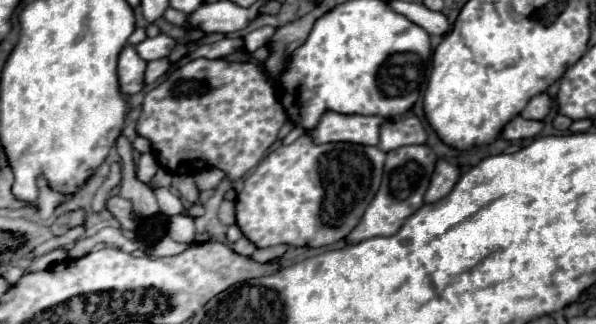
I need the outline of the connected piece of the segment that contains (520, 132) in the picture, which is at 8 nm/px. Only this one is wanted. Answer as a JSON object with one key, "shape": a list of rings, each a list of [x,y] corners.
{"shape":[[[522,116],[512,118],[500,132],[504,140],[522,140],[522,138],[534,138],[542,130],[542,122],[536,120],[524,120]]]}

